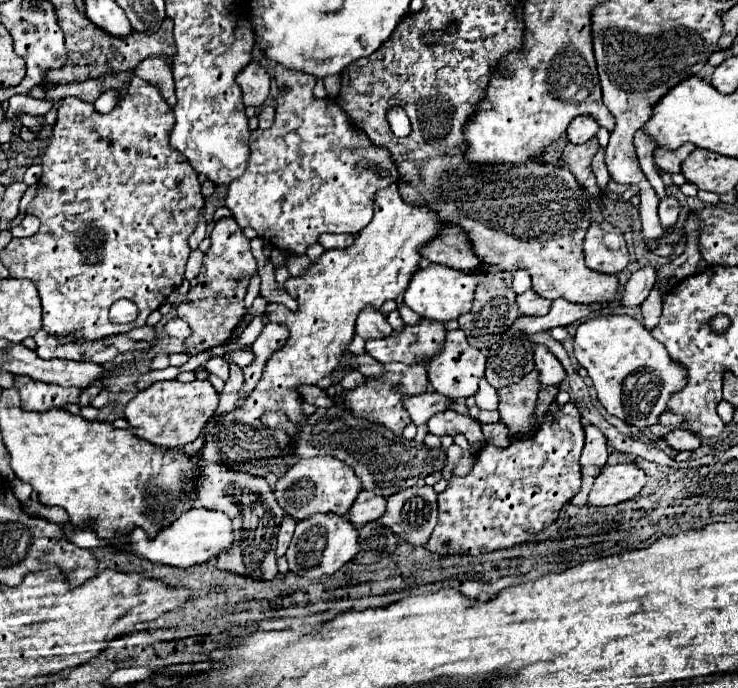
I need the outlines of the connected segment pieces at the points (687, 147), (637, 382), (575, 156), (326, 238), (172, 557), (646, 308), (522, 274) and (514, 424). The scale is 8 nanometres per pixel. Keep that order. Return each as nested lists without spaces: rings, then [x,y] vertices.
[[[684,144],[684,146],[680,146],[676,152],[668,152],[666,148],[658,148],[658,150],[654,152],[654,162],[656,162],[656,166],[658,166],[662,172],[676,174],[676,172],[680,172],[680,166],[682,166],[684,158],[686,158],[694,148],[696,148],[694,144]]]
[[[608,314],[608,316],[594,316],[582,322],[574,336],[574,356],[580,362],[580,366],[588,370],[588,376],[592,378],[592,384],[596,388],[596,394],[602,406],[610,414],[638,428],[656,424],[658,414],[666,410],[668,396],[676,392],[676,388],[682,388],[686,384],[686,372],[678,368],[676,362],[670,360],[666,348],[660,342],[656,342],[654,336],[632,316]]]
[[[590,138],[584,144],[572,144],[572,142],[568,142],[566,148],[564,148],[564,152],[562,152],[562,156],[560,156],[558,164],[562,168],[568,168],[576,176],[576,180],[580,182],[580,186],[586,192],[588,198],[600,202],[602,190],[598,188],[596,178],[594,178],[592,168],[590,168],[592,156],[598,152],[598,148],[600,148],[600,144],[598,144],[596,138]]]
[[[324,234],[324,236],[320,236],[320,244],[326,250],[332,250],[332,248],[348,248],[352,244],[352,240],[354,240],[352,234]]]
[[[190,508],[188,512],[182,512],[170,526],[162,528],[154,538],[150,538],[142,528],[134,528],[128,534],[128,542],[120,546],[154,564],[170,564],[178,568],[188,568],[194,564],[202,564],[208,558],[218,556],[224,548],[232,546],[232,522],[228,520],[224,512]]]
[[[656,282],[656,286],[654,286],[652,292],[648,294],[648,298],[642,302],[644,326],[646,326],[648,330],[652,330],[652,328],[658,324],[660,312],[662,312],[662,294],[660,294],[660,290],[658,290],[658,282]]]
[[[516,270],[512,276],[514,276],[512,278],[512,286],[514,286],[516,294],[522,294],[522,292],[526,292],[530,288],[530,274],[528,274],[528,270]]]
[[[538,370],[526,374],[518,384],[502,388],[500,394],[500,418],[510,428],[512,436],[530,436],[536,430],[532,414],[536,408],[536,398],[540,392]]]

